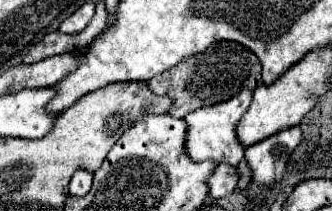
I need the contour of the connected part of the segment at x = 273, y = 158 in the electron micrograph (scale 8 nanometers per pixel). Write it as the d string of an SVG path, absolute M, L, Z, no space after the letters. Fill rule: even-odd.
M294 126L278 132L278 136L268 136L266 140L248 146L246 158L252 168L252 180L258 180L262 186L272 186L282 180L286 160L300 140L302 130L300 126Z

